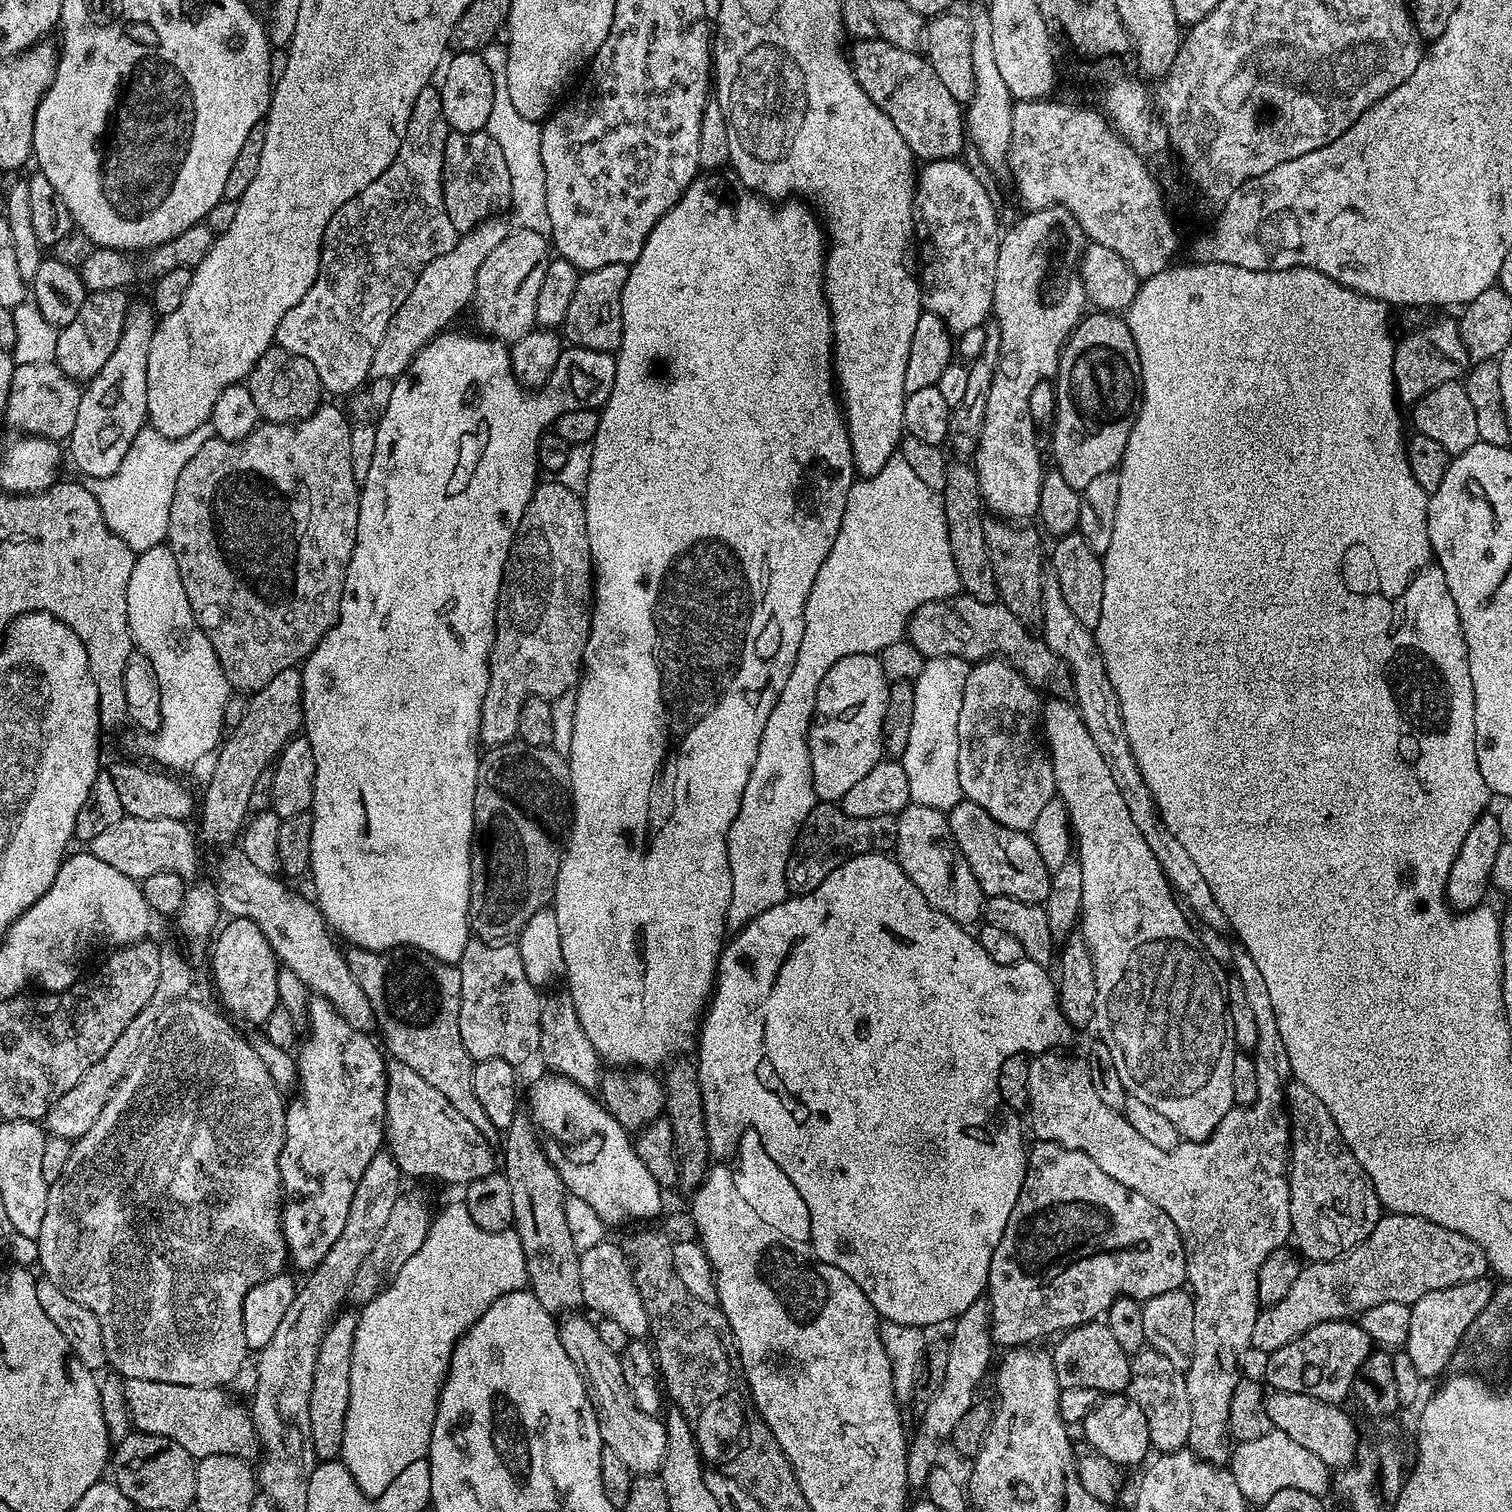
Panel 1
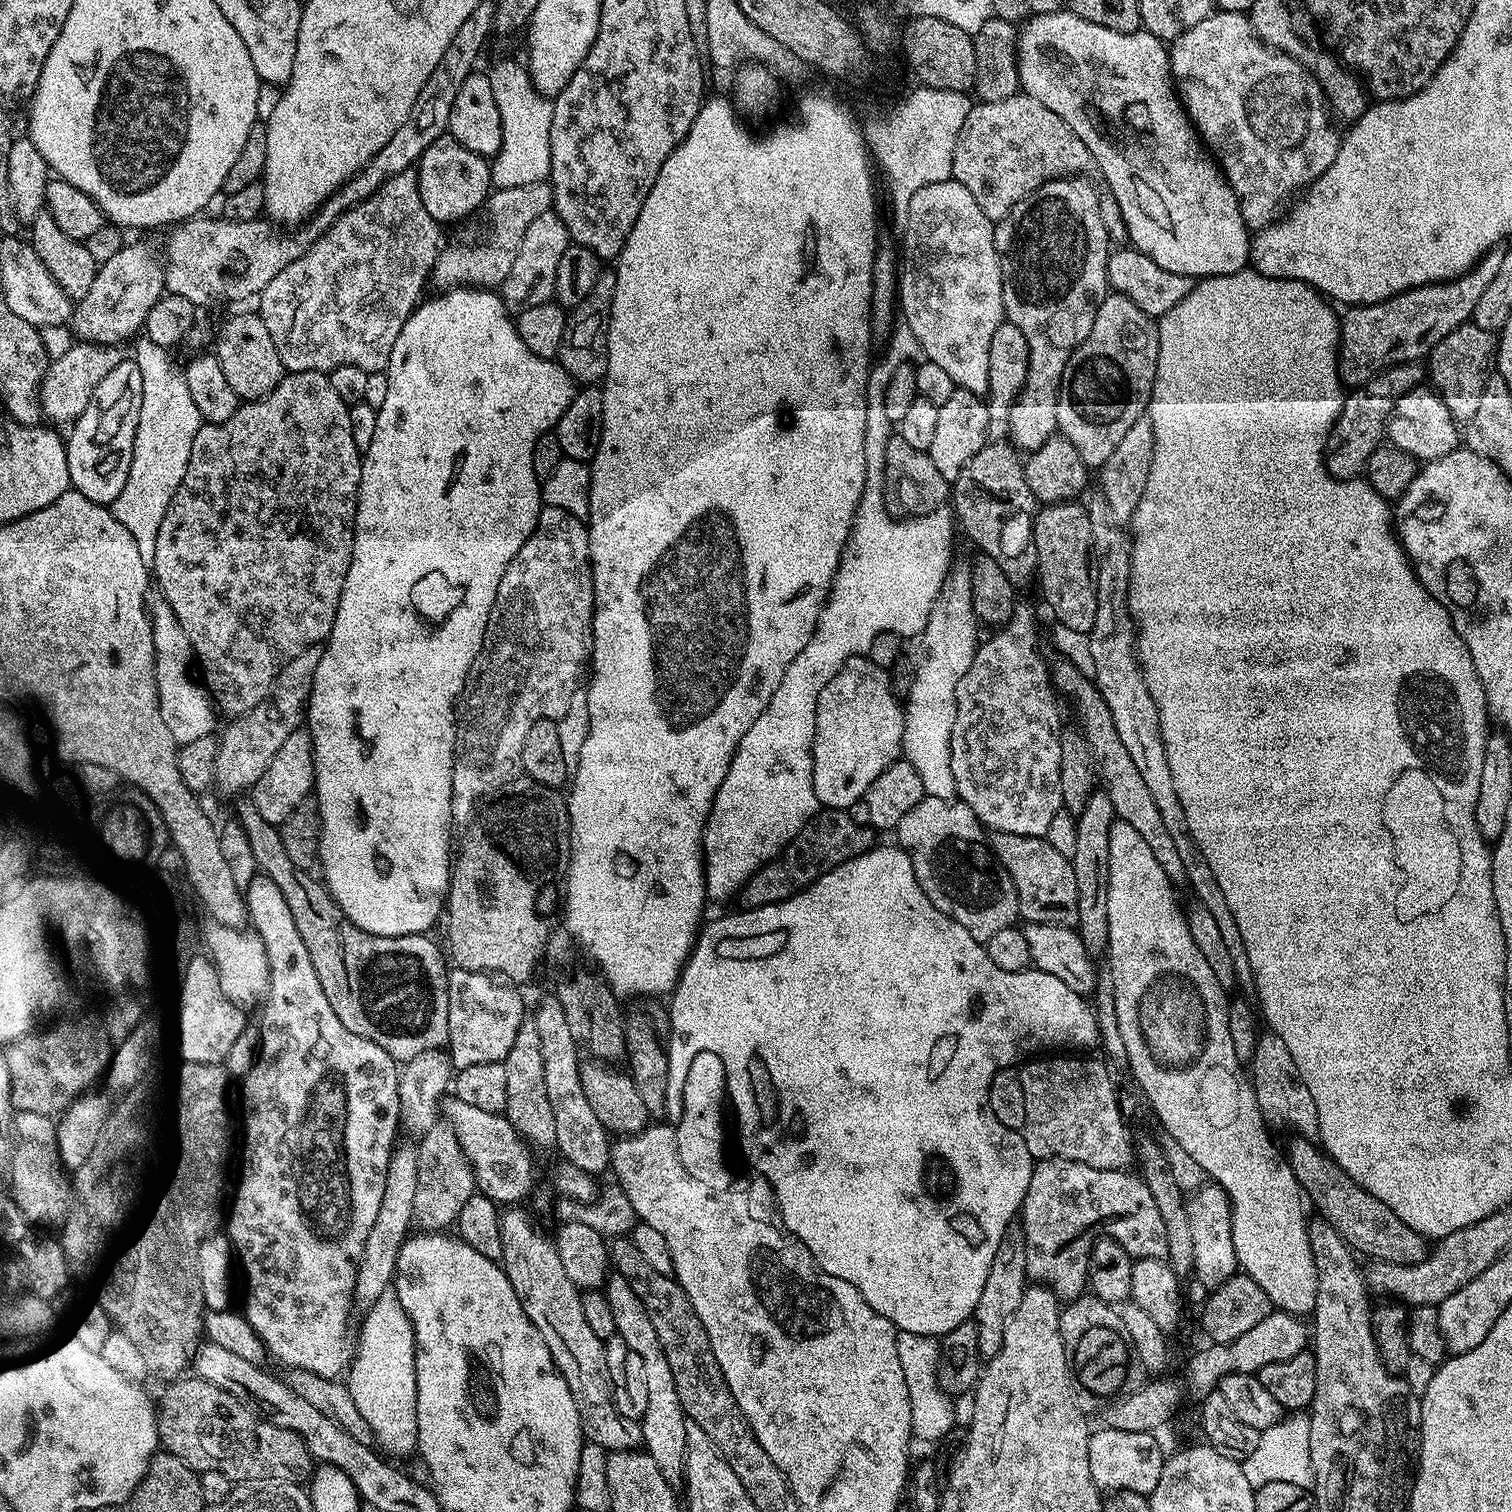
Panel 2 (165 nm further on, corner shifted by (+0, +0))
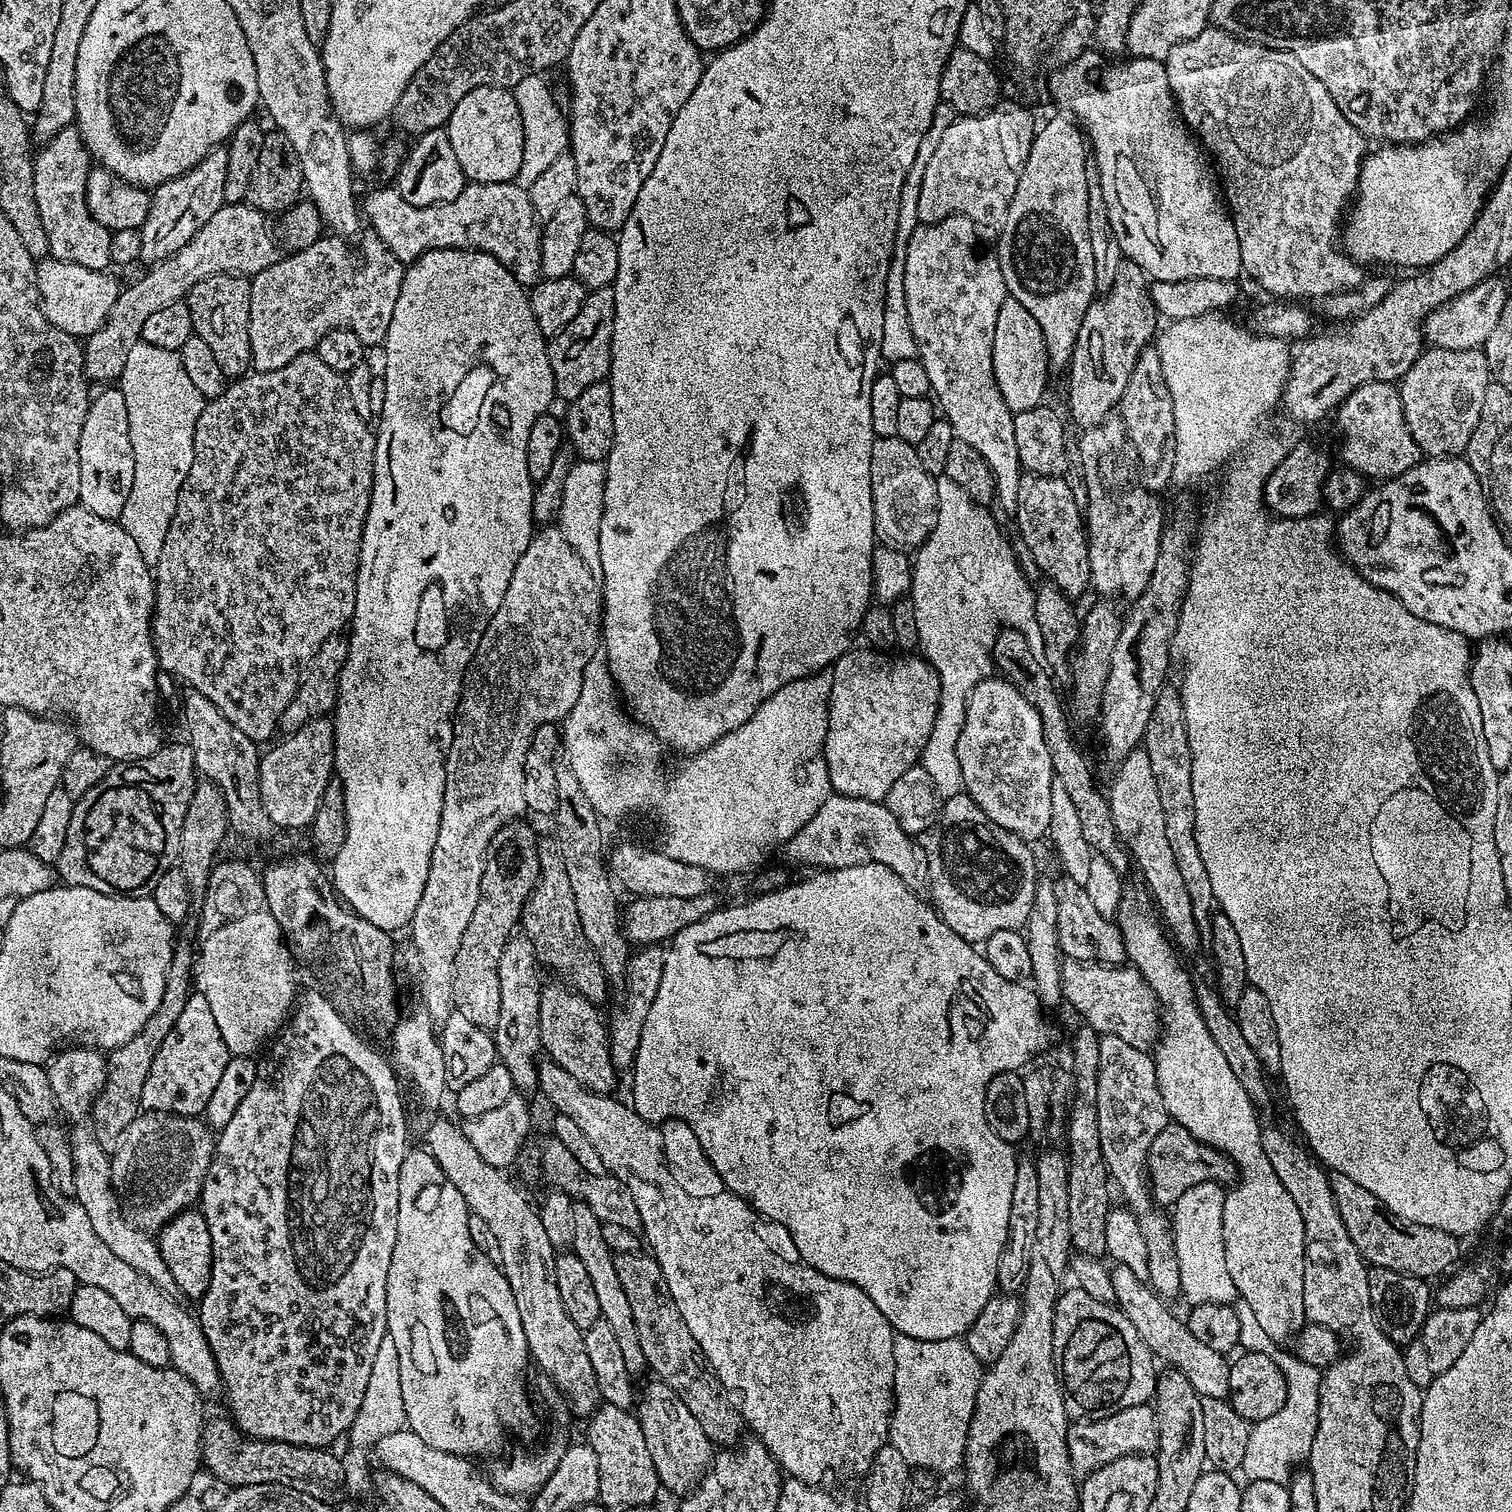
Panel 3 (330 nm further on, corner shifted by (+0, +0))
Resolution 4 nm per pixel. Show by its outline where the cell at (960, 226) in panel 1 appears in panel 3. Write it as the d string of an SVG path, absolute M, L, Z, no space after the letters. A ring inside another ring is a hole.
M948 216L937 224L917 227L906 250L906 314L910 314L910 330L914 330L917 357L922 366L926 366L926 375L930 377L931 395L943 419L952 427L953 437L972 447L992 472L995 494L1004 500L1004 508L1016 509L1022 469L1018 446L1014 446L1014 414L999 393L991 361L998 310L1009 295L995 251L988 249L987 252L976 235L976 225L965 216Z

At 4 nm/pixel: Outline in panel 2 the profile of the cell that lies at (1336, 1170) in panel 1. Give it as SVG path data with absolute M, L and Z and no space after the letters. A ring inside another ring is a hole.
M1264 1030L1257 1035L1250 1067L1252 1067L1252 1072L1250 1068L1252 1089L1260 1112L1273 1129L1285 1124L1288 1128L1297 1128L1300 1131L1297 1133L1300 1134L1312 1134L1317 1131L1314 1098L1310 1098L1310 1090L1306 1090L1306 1082L1302 1082L1298 1066L1294 1066L1294 1058L1290 1058L1286 1042L1282 1042L1282 1038L1278 1038L1276 1032Z

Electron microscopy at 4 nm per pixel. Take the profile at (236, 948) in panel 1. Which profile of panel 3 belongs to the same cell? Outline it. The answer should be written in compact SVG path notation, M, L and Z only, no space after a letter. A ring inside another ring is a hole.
M193 991L182 1014L178 1014L178 1022L170 1026L170 1034L162 1038L162 1046L154 1054L146 1086L142 1086L141 1109L199 1117L210 1102L210 1094L214 1094L214 1086L222 1079L222 1070L226 1070L229 1059L229 1050L208 1001L201 991Z

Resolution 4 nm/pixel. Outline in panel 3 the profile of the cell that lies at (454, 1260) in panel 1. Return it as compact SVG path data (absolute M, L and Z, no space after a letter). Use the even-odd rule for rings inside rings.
M388 1335L382 1338L378 1346L378 1355L374 1358L374 1367L370 1370L370 1382L366 1385L366 1394L362 1397L362 1406L358 1410L358 1418L354 1418L352 1427L348 1432L348 1444L346 1450L341 1451L340 1461L342 1462L345 1491L351 1496L362 1496L370 1492L374 1486L372 1469L372 1455L379 1440L386 1438L386 1434L394 1434L405 1427L404 1407L402 1406L402 1377L398 1370L398 1350L394 1350L394 1342Z

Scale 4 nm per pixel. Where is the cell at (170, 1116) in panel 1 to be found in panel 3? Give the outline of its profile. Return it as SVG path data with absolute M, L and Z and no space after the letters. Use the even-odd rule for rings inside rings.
M149 1112L134 1118L116 1141L112 1158L112 1185L118 1190L128 1188L127 1203L141 1204L148 1211L148 1220L163 1226L179 1212L191 1209L200 1199L202 1182L212 1161L214 1132L203 1119L195 1116L177 1116L175 1112Z

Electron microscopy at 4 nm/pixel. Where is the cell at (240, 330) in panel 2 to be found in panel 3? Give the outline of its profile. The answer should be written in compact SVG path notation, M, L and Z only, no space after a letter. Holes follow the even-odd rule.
M223 272L210 278L202 278L188 291L186 303L190 310L193 333L210 346L222 374L226 378L239 378L249 371L252 363L248 319L250 318L251 279L246 276L229 276Z

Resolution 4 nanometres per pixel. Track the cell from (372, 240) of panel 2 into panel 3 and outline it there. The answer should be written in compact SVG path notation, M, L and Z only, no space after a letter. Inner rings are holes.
M328 234L251 277L248 333L255 371L286 366L298 354L313 351L322 334L335 328L349 328L365 346L383 345L405 265L374 234L366 236L359 241L360 265L341 237Z

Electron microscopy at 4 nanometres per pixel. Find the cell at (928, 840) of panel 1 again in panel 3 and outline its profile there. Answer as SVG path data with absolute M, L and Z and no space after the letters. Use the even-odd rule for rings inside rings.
M967 794L943 801L935 822L923 833L922 847L928 863L926 887L932 891L930 903L958 938L980 946L990 934L998 934L998 930L1020 930L1027 925L1038 883L1033 849L1027 841L995 825Z

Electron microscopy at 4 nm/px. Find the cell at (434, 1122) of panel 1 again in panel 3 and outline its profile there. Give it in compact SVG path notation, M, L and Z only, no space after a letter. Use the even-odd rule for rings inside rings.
M549 1138L540 1148L540 1172L544 1175L545 1182L552 1184L548 1186L557 1192L565 1192L573 1201L590 1206L590 1210L598 1214L602 1223L615 1222L617 1225L626 1226L630 1231L641 1231L638 1205L634 1202L634 1194L630 1194L628 1187L617 1176L595 1176L587 1173L573 1154L555 1138Z

